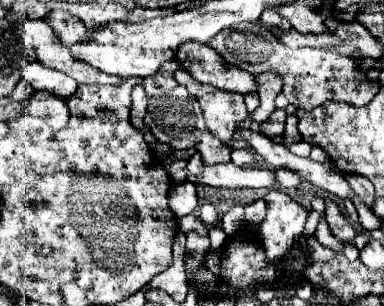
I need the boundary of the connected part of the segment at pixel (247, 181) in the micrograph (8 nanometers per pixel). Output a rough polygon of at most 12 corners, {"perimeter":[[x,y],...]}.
{"perimeter":[[218,164],[188,180],[216,188],[274,188],[270,168]]}

